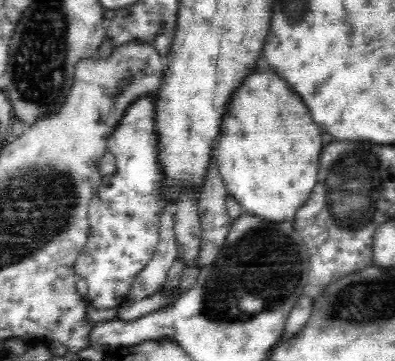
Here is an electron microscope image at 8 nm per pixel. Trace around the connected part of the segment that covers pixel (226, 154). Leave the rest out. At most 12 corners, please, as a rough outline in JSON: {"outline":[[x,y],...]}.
{"outline":[[259,63],[214,157],[242,211],[291,221],[323,141]]}

